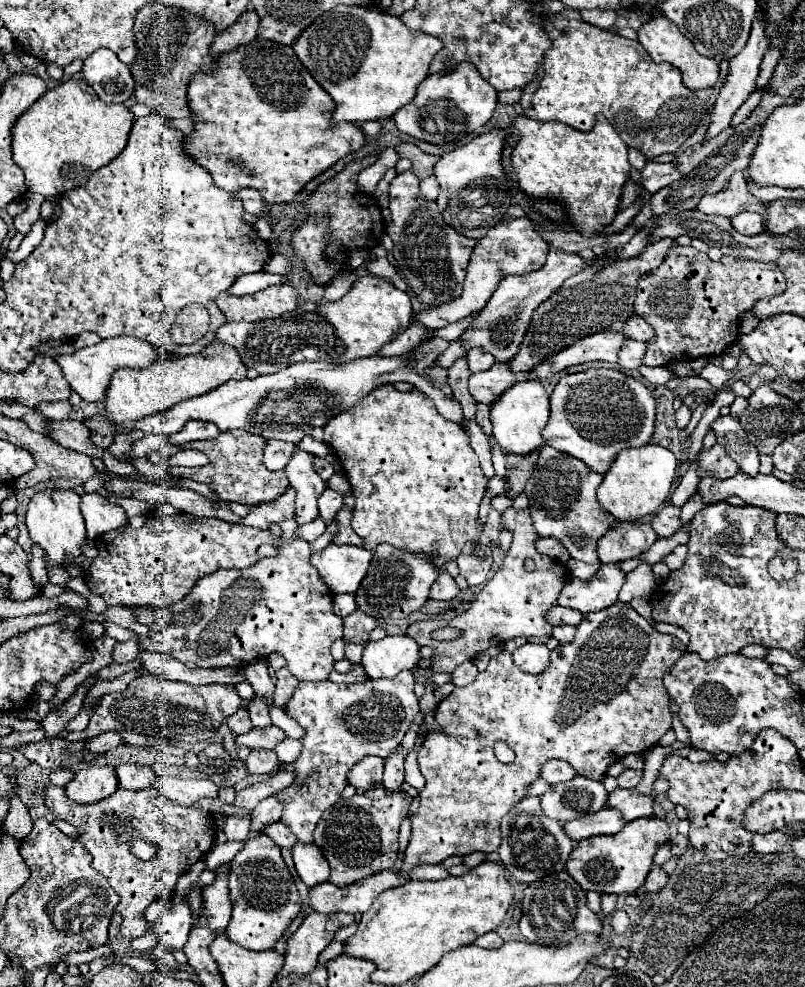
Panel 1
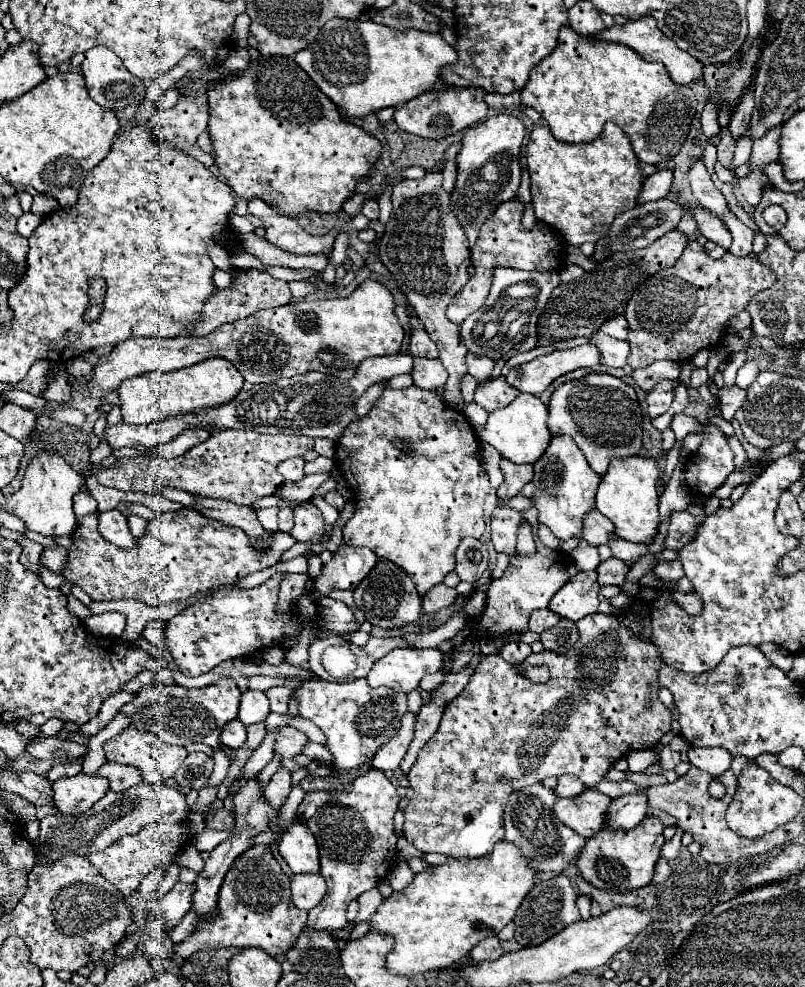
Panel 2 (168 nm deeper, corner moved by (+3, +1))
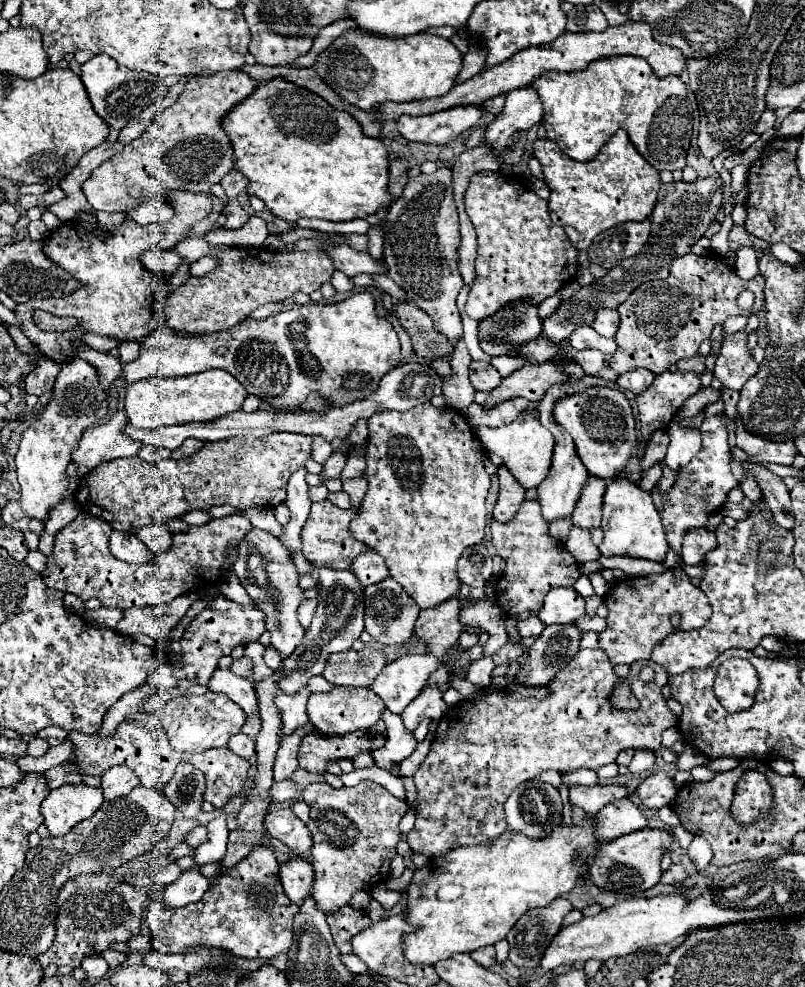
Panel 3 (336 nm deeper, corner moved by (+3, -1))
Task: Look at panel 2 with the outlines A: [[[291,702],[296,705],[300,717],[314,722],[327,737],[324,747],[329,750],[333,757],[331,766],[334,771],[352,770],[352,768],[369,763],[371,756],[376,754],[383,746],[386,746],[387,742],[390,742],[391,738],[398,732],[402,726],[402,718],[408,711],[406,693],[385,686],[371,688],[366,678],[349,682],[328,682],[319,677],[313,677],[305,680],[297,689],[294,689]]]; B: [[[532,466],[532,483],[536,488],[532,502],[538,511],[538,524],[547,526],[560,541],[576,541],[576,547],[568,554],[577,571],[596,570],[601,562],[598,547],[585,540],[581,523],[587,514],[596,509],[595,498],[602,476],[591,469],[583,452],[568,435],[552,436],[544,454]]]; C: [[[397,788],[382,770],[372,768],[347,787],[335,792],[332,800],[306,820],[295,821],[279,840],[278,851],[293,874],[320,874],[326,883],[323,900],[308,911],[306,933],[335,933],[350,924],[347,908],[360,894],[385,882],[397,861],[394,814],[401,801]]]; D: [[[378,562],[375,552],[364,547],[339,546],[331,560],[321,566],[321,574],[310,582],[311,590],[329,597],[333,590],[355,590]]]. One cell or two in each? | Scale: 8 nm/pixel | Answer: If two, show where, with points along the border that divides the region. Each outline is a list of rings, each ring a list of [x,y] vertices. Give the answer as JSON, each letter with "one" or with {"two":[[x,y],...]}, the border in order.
{"A":"one","B":"one","C":{"two":[[306,823],[307,829],[316,842],[320,872]]},"D":"one"}

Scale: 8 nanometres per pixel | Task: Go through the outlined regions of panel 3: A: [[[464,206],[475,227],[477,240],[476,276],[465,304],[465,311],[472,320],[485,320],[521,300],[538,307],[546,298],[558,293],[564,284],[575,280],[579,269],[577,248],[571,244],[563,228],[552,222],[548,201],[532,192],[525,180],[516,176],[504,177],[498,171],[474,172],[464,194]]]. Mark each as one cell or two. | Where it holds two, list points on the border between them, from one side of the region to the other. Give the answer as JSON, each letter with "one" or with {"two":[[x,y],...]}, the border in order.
{"A":"one"}

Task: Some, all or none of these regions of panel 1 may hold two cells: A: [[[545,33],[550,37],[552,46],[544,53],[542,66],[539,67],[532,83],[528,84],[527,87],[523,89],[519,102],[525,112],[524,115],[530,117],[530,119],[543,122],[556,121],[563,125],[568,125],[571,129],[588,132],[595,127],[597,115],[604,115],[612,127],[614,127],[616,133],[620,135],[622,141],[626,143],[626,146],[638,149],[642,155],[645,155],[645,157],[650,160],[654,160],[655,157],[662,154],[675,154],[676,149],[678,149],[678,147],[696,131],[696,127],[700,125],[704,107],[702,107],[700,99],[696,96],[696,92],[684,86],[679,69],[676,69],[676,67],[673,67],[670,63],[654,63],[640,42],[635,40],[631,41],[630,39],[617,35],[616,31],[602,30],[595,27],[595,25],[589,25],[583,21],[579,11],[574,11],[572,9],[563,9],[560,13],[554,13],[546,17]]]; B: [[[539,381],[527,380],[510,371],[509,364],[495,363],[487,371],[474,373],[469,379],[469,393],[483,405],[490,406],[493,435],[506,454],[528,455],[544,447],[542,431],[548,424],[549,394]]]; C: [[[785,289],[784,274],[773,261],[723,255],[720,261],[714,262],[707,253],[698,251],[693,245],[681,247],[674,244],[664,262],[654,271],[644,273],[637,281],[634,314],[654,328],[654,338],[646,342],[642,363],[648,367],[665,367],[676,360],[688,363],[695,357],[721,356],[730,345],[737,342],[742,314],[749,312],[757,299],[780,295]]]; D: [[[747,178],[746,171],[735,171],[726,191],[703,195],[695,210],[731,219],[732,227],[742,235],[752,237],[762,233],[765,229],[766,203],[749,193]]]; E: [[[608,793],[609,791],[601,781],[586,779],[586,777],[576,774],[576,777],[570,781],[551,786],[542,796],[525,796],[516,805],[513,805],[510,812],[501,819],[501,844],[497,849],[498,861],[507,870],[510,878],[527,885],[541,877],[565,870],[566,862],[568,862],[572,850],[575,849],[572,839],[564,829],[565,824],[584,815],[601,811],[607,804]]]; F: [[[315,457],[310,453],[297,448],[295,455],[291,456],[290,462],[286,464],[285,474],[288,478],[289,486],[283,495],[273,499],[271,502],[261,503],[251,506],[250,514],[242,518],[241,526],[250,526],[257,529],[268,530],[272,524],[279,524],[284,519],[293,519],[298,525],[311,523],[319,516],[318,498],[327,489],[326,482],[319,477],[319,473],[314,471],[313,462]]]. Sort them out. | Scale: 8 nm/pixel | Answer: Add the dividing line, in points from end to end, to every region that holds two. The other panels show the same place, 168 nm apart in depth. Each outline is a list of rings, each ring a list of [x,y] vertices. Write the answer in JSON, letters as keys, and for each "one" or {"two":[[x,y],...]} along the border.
{"A":"one","B":{"two":[[520,378],[505,391],[489,405]]},"C":"one","D":{"two":[[763,216],[759,212],[745,210],[734,214],[730,218]]},"E":{"two":[[540,796],[542,812],[548,817],[556,818],[564,824]]},"F":{"two":[[289,486],[296,493],[294,517]]}}

